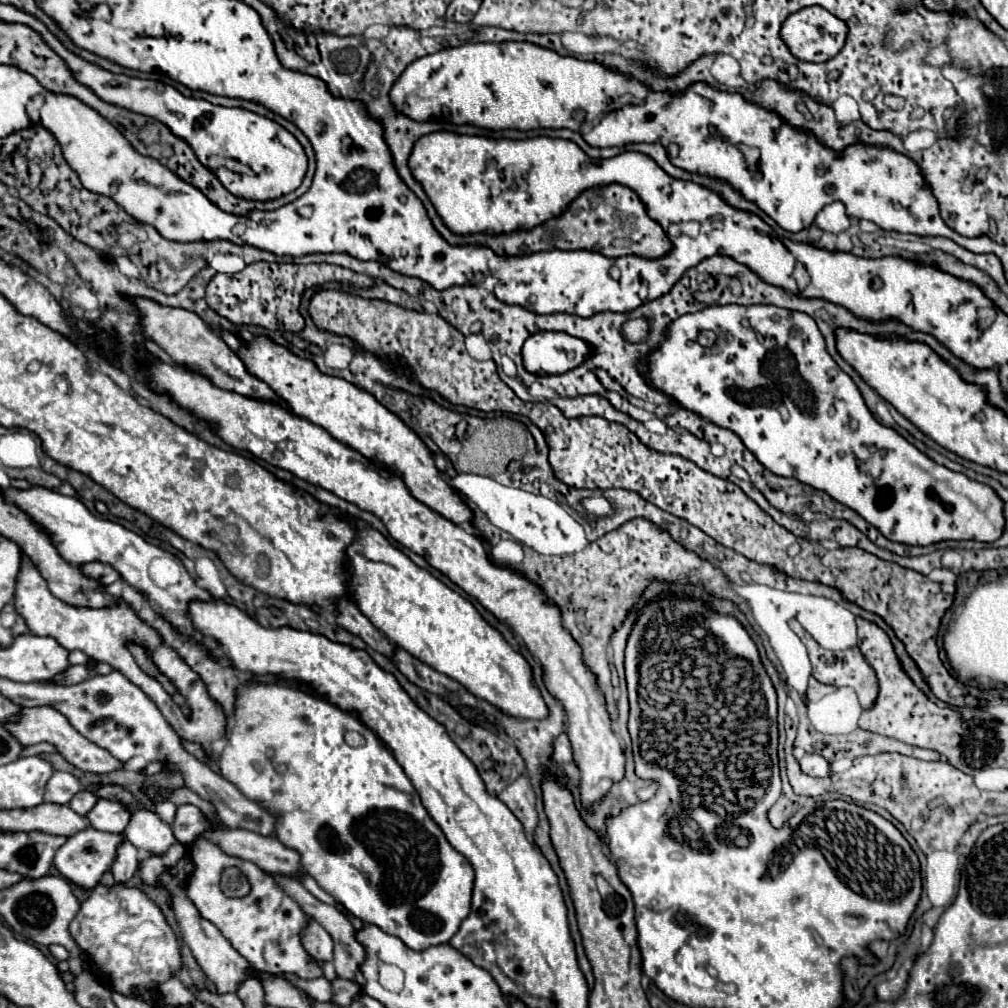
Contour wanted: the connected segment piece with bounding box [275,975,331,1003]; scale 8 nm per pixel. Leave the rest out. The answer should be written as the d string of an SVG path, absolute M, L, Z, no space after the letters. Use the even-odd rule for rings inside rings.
M275 975L275 977L289 981L293 987L305 991L315 1001L325 1001L325 1003L331 1001L331 983L325 977L317 977L317 979L299 979L297 975Z

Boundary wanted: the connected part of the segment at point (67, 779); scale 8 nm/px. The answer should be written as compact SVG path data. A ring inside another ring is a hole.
M53 771L51 779L47 781L47 787L45 787L45 801L49 803L61 803L61 805L67 805L71 801L71 797L81 789L81 783L75 775L71 773L65 773L65 771Z

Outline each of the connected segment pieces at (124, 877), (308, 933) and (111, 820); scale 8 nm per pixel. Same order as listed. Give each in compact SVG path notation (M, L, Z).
M123 839L123 843L119 843L119 851L115 855L115 863L111 865L111 873L115 877L117 883L129 883L137 871L137 849Z
M309 919L301 931L301 943L305 951L315 961L331 961L333 959L333 939L329 933L313 919Z
M99 799L95 807L87 813L87 819L91 827L107 833L123 833L125 825L129 823L129 813L121 803L109 801L109 799Z

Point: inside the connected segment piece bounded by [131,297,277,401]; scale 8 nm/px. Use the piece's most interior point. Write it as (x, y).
(181, 333)

